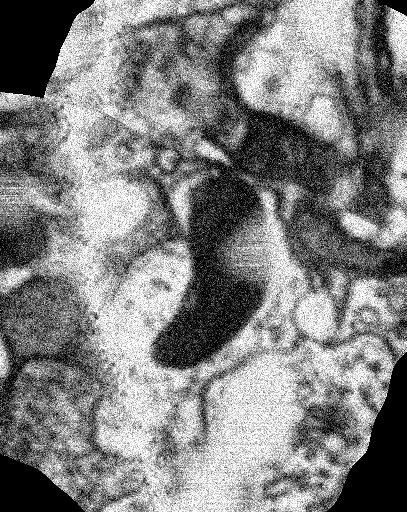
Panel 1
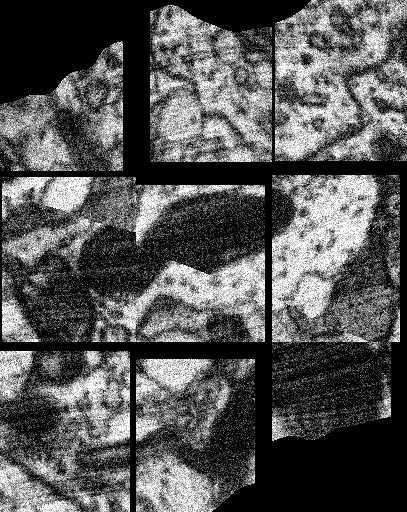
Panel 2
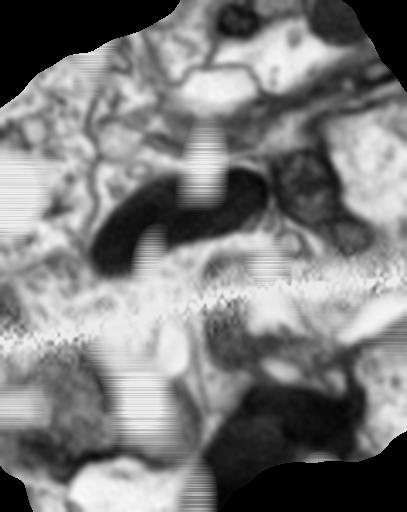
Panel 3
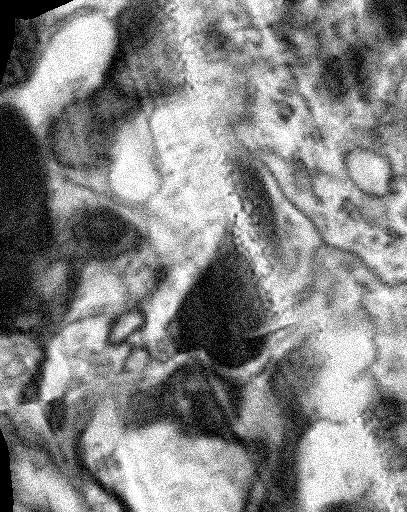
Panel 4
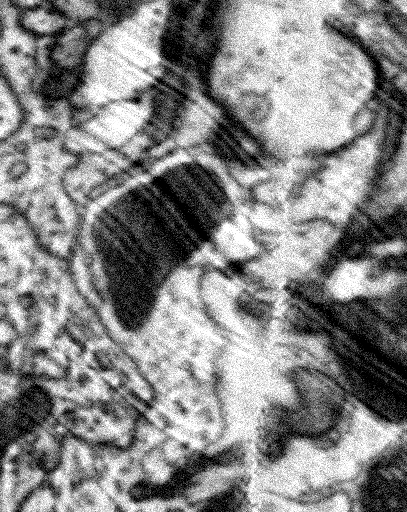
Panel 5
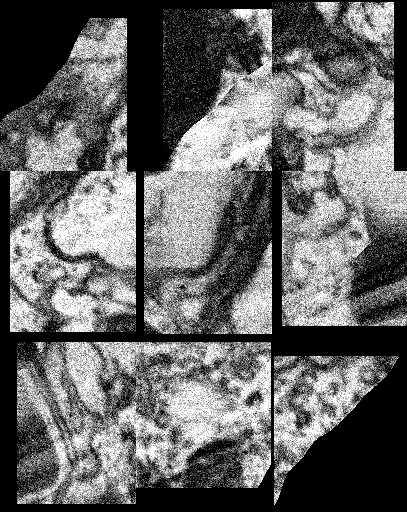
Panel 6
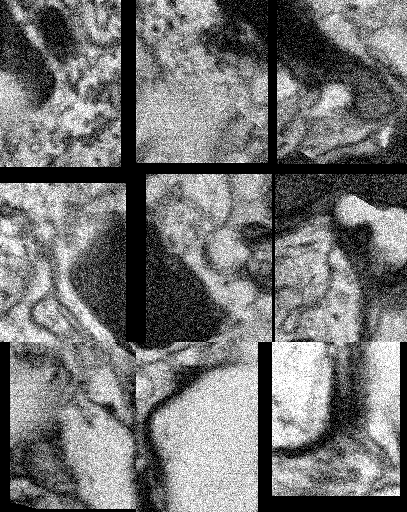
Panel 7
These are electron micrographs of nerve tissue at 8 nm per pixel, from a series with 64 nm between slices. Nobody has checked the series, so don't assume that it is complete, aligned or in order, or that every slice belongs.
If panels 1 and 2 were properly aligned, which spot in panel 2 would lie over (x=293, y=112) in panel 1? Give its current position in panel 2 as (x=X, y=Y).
(x=12, y=308)

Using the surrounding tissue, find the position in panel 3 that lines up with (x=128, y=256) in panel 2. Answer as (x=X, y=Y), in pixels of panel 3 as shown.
(x=218, y=205)

